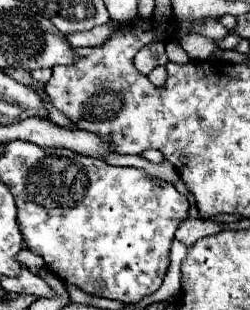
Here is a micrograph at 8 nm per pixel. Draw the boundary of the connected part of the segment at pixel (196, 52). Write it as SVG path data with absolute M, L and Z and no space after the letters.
M186 35L178 43L188 53L190 59L208 59L210 53L214 53L214 49L216 49L212 39L206 39L202 35Z

